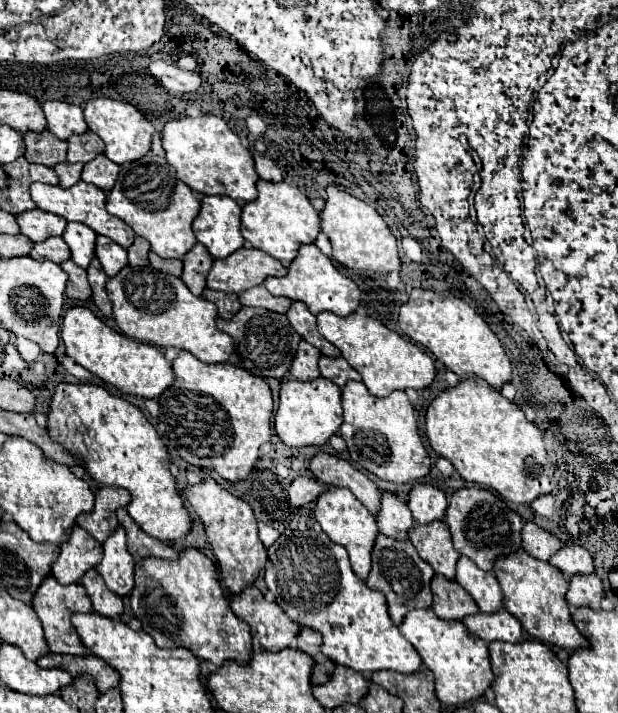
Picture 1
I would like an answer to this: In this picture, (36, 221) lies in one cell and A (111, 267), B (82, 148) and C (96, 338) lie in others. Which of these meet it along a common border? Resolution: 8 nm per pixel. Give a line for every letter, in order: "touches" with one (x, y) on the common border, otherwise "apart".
A: apart
B: apart
C: apart

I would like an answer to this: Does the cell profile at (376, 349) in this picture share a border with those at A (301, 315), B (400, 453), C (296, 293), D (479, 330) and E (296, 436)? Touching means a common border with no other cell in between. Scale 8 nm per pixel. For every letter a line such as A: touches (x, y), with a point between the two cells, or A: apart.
A: touches (325, 337)
B: touches (377, 396)
C: touches (337, 314)
D: touches (415, 343)
E: apart

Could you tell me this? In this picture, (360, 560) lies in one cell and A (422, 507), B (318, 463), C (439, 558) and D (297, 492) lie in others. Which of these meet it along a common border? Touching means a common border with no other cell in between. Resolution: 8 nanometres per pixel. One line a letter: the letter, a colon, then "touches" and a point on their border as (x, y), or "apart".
A: apart
B: touches (355, 497)
C: apart
D: touches (321, 494)

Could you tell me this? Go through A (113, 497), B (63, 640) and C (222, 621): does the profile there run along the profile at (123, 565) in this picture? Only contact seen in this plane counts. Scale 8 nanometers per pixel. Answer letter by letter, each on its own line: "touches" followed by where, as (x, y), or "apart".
A: touches (111, 534)
B: apart
C: touches (134, 577)

